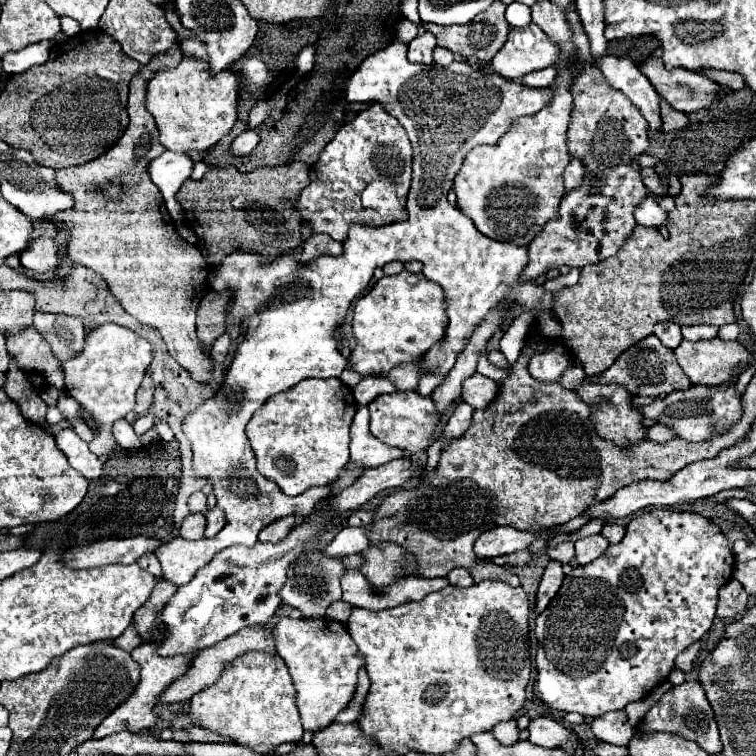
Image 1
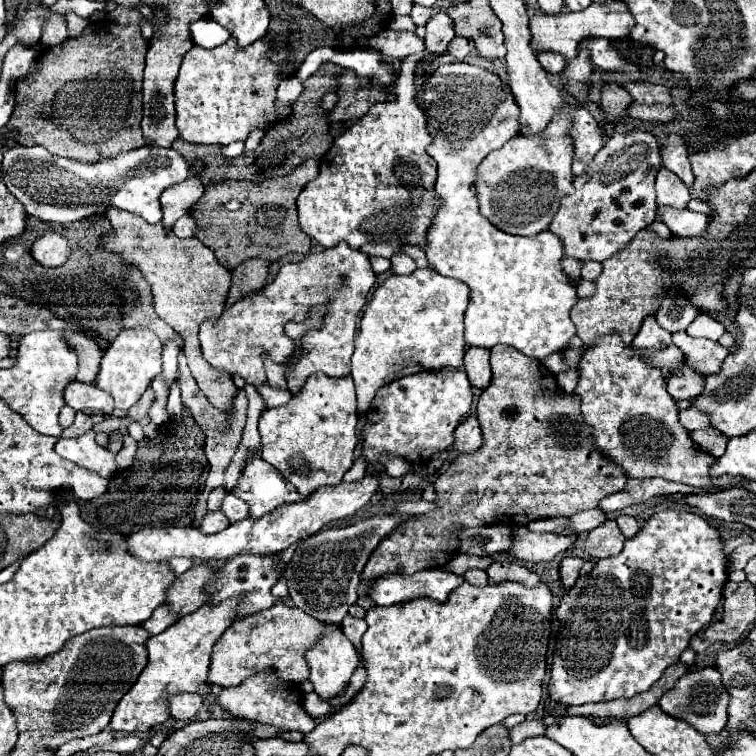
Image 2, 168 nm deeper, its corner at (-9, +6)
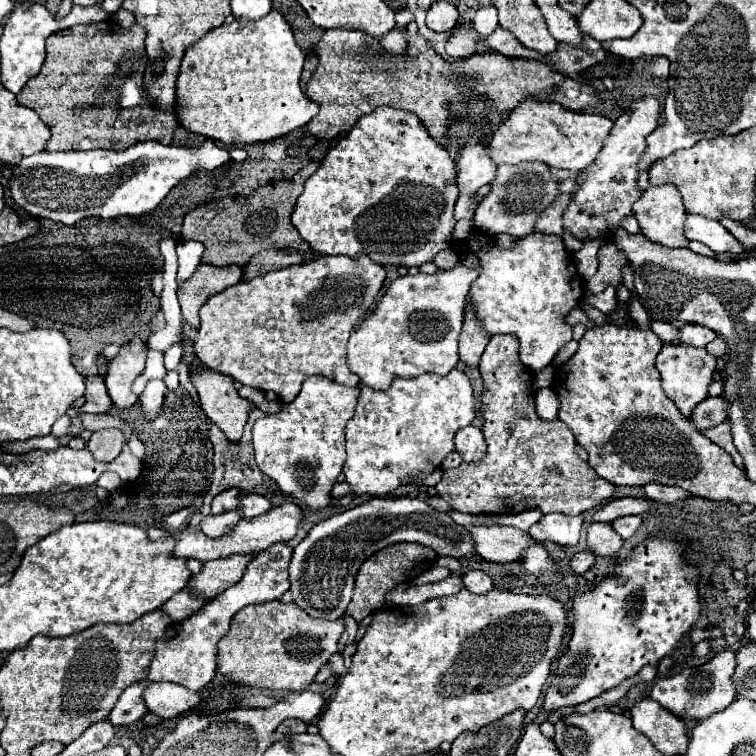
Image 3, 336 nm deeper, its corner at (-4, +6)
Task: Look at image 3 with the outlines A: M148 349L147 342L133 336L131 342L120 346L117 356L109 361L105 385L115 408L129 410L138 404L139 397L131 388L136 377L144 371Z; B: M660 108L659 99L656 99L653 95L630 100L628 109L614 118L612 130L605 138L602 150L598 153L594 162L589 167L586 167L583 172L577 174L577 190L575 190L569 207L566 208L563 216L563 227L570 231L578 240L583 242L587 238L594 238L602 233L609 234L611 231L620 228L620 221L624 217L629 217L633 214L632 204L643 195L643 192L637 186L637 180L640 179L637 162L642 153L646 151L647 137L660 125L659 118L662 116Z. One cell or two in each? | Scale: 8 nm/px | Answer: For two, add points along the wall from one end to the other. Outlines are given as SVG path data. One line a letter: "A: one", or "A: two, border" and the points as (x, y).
A: one
B: one

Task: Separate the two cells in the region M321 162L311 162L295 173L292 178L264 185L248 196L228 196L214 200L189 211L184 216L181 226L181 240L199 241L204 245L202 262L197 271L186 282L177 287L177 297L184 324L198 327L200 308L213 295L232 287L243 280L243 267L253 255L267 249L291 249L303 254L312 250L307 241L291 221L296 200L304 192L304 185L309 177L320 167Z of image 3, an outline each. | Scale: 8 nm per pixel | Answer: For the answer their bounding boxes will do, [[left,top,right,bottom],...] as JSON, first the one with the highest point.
[[180,162,321,268],[177,262,243,327]]

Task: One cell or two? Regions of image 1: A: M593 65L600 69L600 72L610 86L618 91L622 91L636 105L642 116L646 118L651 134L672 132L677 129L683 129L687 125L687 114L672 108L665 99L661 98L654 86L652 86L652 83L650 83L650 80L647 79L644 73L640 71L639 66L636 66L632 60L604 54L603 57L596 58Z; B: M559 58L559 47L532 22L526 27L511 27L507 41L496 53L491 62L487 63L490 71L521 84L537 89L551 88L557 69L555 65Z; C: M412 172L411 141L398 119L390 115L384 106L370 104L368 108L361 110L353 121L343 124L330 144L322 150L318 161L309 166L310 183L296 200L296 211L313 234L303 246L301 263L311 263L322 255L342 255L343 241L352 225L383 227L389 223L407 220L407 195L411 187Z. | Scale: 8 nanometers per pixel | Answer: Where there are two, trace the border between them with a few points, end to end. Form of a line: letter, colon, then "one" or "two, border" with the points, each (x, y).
A: two, border (660, 97), (659, 115), (661, 131)
B: two, border (554, 66), (550, 65), (536, 71), (527, 72), (520, 80)
C: two, border (313, 234), (324, 233), (342, 243)

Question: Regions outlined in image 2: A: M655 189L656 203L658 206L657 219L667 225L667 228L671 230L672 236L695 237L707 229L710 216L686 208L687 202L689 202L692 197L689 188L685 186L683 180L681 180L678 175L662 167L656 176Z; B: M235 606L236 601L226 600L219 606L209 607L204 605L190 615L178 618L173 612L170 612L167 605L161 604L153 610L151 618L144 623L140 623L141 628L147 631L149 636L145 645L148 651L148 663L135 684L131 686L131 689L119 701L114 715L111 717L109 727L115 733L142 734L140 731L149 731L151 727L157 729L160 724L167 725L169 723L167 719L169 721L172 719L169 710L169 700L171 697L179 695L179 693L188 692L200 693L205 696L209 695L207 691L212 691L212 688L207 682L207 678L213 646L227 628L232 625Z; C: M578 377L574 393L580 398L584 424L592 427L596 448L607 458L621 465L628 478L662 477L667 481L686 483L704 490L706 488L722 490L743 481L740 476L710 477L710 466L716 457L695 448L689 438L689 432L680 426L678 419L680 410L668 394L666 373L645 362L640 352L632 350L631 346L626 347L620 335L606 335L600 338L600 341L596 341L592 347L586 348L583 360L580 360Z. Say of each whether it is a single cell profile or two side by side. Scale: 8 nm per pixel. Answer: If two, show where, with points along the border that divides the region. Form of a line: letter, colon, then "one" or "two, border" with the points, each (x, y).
A: two, border (658, 206), (666, 204), (676, 208), (685, 208)
B: two, border (178, 619), (161, 632), (149, 636)
C: one

